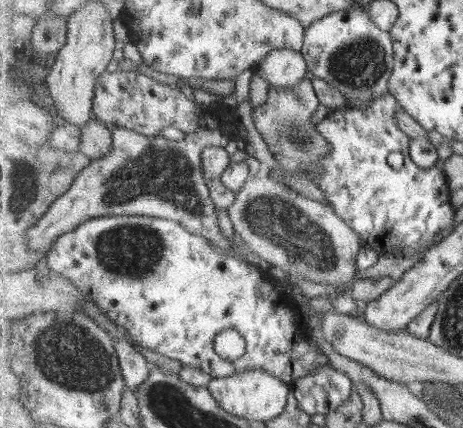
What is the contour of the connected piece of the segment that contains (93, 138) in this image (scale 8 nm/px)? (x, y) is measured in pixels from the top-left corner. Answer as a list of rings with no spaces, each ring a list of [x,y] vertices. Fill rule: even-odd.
[[[94,120],[88,122],[82,128],[80,149],[84,154],[87,154],[87,156],[89,156],[94,161],[103,159],[107,154],[110,154],[113,151],[113,137],[111,127],[103,124],[102,122],[97,124]]]

